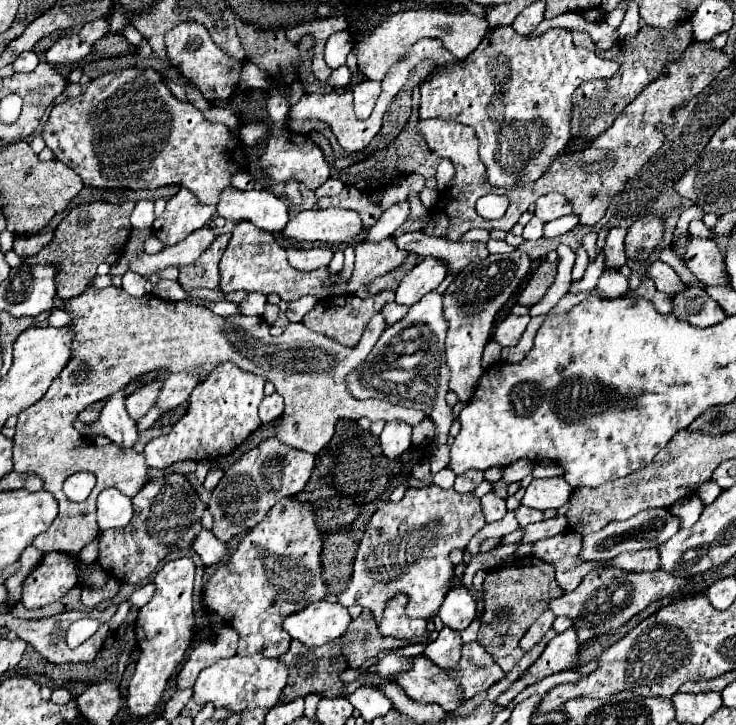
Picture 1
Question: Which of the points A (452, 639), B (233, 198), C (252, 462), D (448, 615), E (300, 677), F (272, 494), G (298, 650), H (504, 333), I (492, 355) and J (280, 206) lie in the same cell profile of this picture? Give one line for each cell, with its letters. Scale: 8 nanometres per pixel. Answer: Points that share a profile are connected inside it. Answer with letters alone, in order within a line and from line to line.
A
B J
C F
D
E G
H
I

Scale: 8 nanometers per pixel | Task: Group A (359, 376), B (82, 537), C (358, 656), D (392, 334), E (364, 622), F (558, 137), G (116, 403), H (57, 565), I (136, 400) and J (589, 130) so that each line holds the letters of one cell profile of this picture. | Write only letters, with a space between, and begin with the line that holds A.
A D
B
C E
F
G
H
I
J

